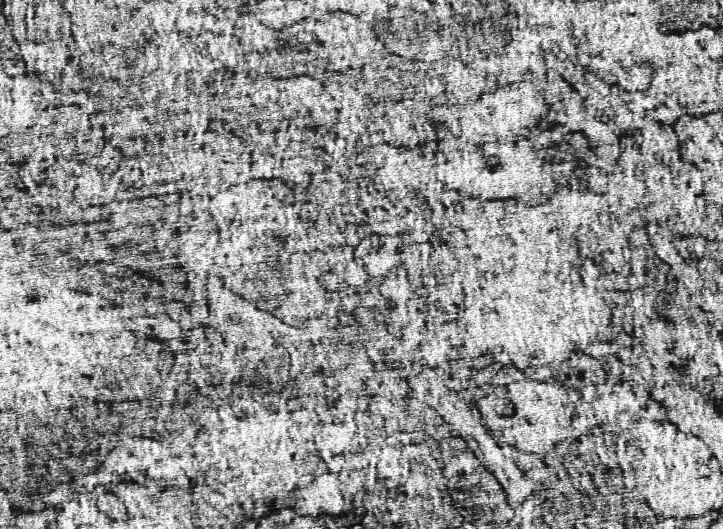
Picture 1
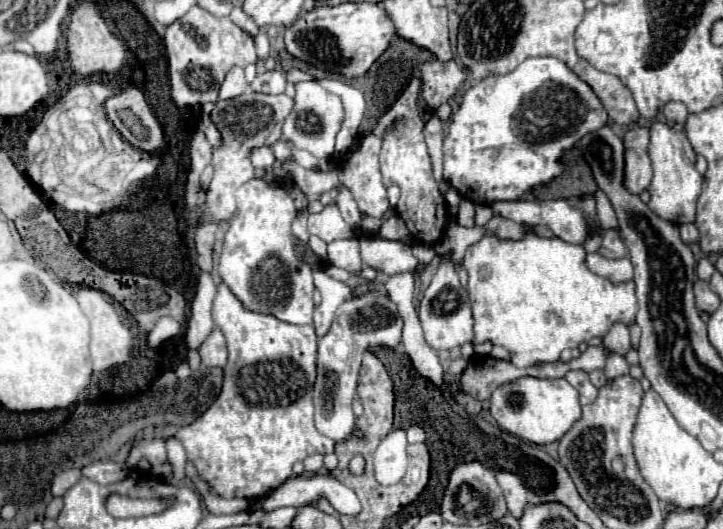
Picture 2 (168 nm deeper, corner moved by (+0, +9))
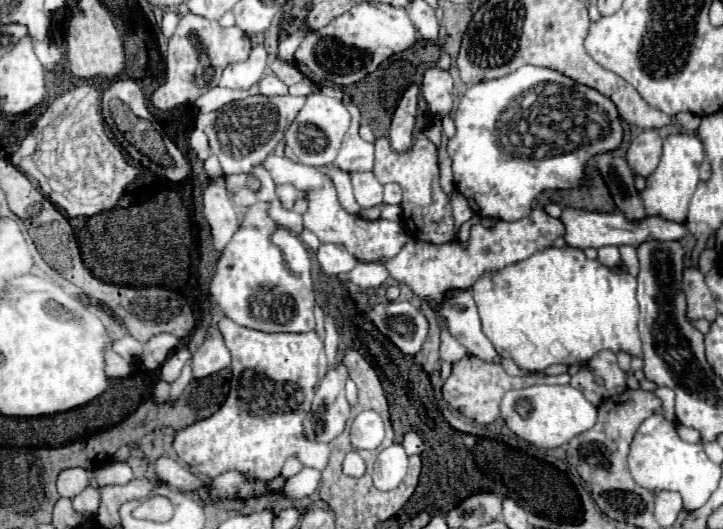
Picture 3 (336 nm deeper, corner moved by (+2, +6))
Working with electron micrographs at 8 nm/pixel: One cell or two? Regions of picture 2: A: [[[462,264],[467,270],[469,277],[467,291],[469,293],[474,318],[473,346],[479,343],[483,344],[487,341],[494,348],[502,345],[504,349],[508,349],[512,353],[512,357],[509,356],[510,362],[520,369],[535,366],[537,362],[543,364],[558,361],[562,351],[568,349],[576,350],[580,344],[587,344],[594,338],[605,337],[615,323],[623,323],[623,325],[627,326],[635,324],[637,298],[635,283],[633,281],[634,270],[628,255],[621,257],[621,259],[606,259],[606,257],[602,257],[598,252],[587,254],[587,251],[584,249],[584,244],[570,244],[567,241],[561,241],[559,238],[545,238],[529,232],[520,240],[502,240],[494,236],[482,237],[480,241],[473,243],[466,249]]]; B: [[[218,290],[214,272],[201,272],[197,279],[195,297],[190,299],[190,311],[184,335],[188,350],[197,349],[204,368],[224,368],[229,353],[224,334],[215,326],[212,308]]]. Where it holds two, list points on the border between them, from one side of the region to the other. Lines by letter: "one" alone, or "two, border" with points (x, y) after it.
A: two, border (587, 254), (585, 263), (597, 274), (605, 276), (613, 282), (632, 280)
B: two, border (215, 326), (205, 338), (197, 349)

